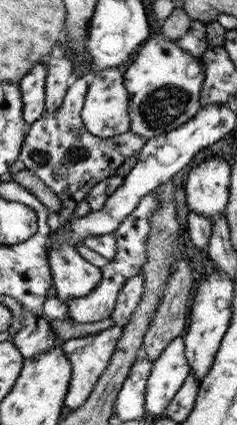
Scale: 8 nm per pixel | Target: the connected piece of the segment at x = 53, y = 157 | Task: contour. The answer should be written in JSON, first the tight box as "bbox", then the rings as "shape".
{"bbox":[19,78,149,226],"shape":[[[86,78],[73,79],[61,106],[53,112],[44,111],[44,118],[29,127],[21,146],[19,159],[25,169],[35,173],[60,198],[62,207],[58,214],[63,226],[72,222],[77,204],[88,196],[92,186],[107,177],[126,177],[149,140],[130,130],[105,138],[90,132],[83,119],[89,84]]]}

